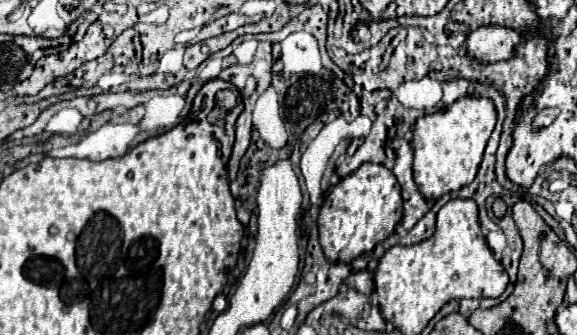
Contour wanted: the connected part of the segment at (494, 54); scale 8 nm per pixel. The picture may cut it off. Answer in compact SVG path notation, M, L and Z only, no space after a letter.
M486 25L469 33L464 49L470 59L482 63L498 63L512 59L512 55L516 55L516 45L520 43L522 37L518 31L498 25Z

